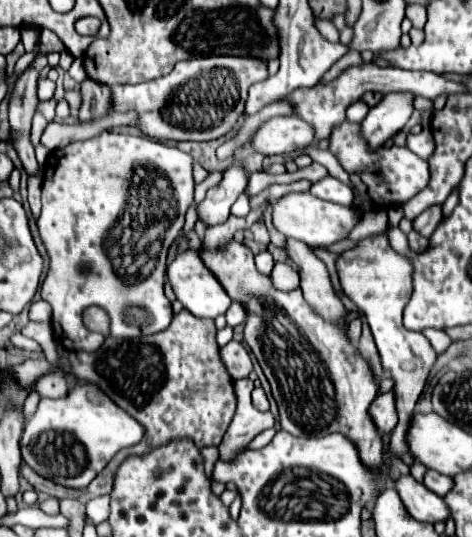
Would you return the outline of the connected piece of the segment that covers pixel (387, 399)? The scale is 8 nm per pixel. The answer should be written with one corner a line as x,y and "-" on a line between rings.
393,391
379,395
371,405
369,405
369,413
371,419
375,421
375,427
379,429
379,433
391,433
397,425
397,415
395,415
395,399
393,399

